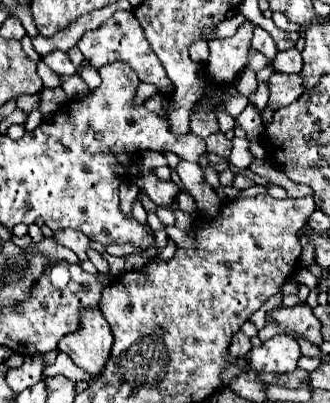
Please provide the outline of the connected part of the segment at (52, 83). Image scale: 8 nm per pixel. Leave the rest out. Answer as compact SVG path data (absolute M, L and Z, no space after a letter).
M42 61L38 63L38 75L44 81L44 87L58 87L60 85L60 77L54 71L50 71Z

